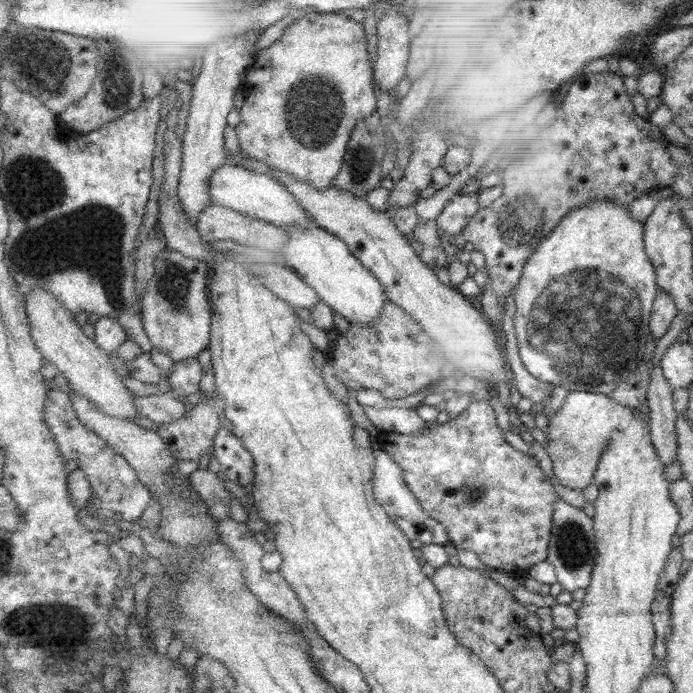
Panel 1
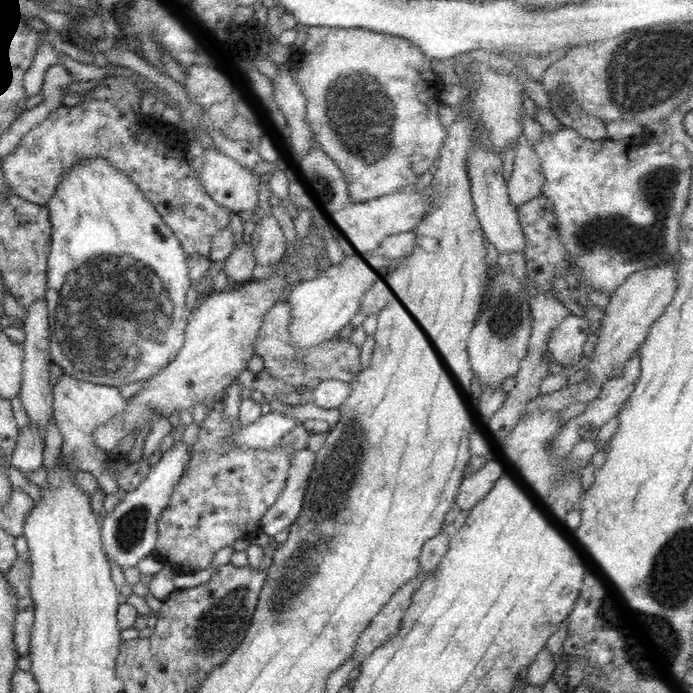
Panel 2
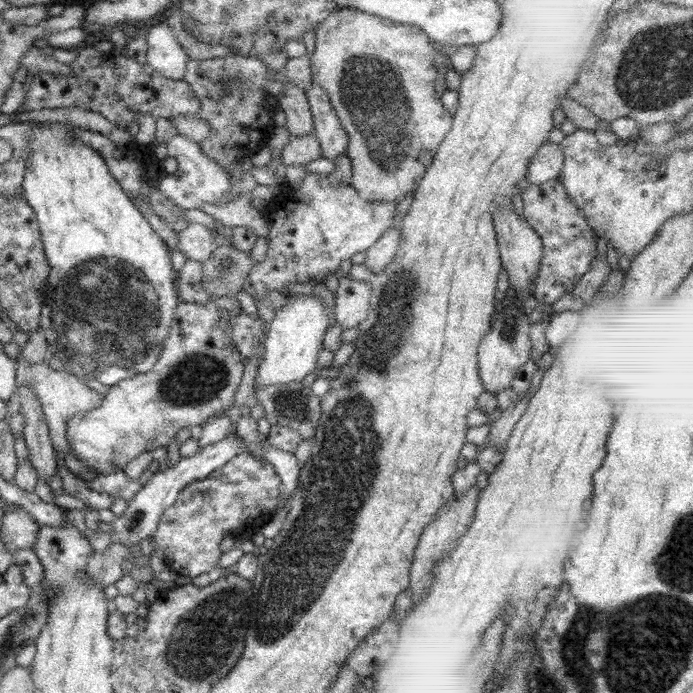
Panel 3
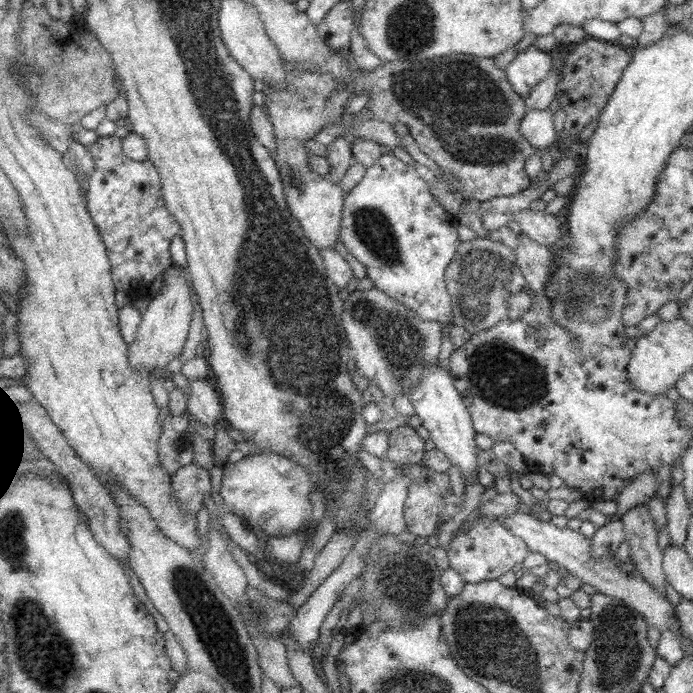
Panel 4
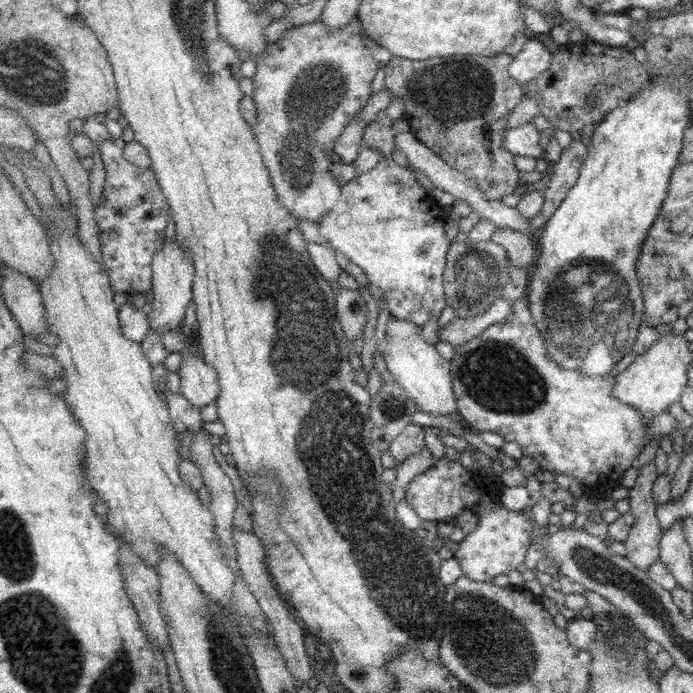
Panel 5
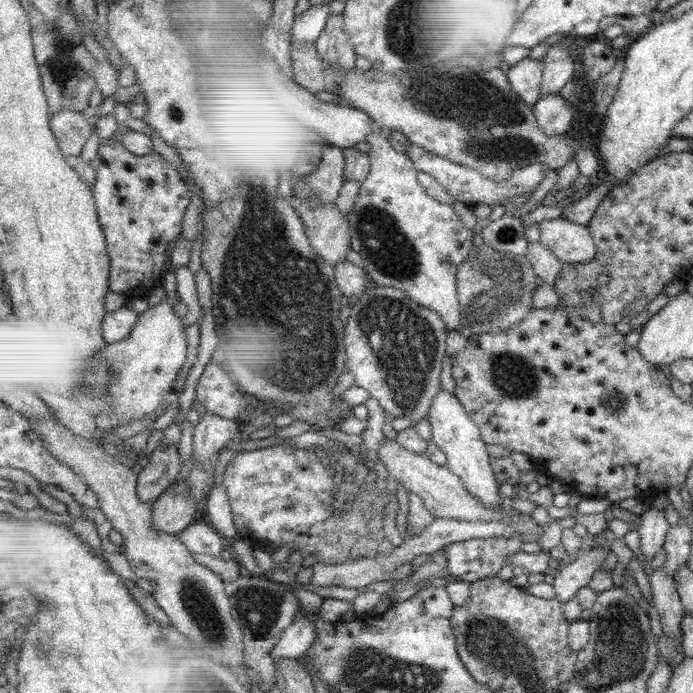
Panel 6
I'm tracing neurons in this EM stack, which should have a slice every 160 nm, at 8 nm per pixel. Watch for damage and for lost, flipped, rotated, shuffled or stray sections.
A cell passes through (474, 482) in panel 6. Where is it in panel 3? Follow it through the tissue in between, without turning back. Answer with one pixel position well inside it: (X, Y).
(291, 349)

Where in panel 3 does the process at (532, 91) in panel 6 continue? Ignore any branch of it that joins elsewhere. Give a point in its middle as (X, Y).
(165, 55)

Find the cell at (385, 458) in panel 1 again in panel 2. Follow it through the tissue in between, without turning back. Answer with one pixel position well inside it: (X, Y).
(286, 507)

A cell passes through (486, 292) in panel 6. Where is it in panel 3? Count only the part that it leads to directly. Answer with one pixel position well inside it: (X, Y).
(223, 272)

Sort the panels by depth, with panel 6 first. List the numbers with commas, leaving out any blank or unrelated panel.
6, 4, 5, 3, 2, 1

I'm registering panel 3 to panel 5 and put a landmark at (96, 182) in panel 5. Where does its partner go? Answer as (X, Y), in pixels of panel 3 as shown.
(596, 182)

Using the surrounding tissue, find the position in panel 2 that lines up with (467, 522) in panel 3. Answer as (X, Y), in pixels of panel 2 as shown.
(483, 510)

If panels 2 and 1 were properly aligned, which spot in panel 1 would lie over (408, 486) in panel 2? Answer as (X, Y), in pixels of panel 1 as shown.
(297, 496)

